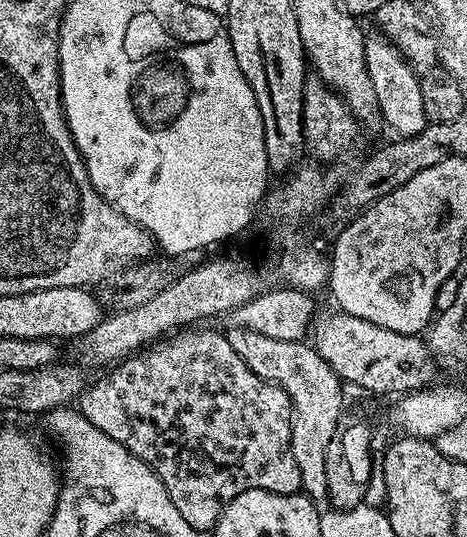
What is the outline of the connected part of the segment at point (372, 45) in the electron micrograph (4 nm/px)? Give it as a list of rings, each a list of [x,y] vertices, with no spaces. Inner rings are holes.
[[[372,32],[365,40],[365,61],[373,91],[377,94],[379,117],[392,129],[396,138],[412,138],[424,131],[429,124],[421,99],[420,74],[411,70],[411,65],[397,51],[397,47],[382,33]]]

